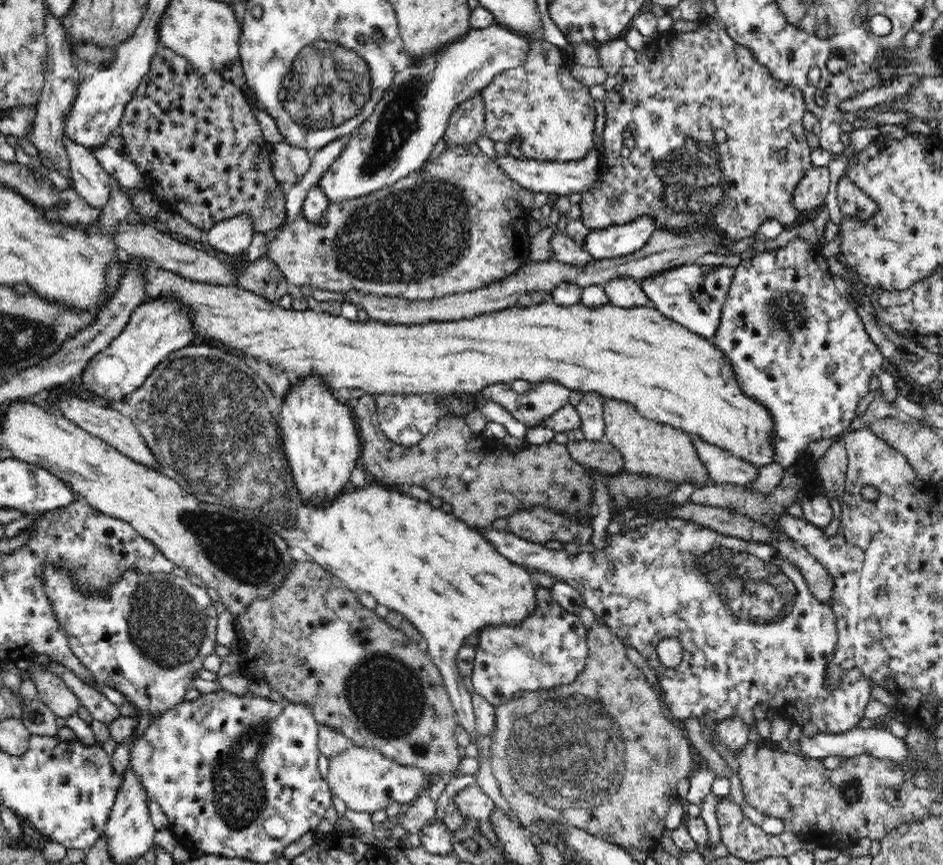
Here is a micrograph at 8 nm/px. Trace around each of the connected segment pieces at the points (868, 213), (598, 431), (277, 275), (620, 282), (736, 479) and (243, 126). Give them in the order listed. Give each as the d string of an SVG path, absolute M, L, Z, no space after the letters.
M842 175L838 180L837 192L840 211L846 217L855 218L857 222L864 224L878 212L876 204L866 195L860 193L854 184L847 180L846 175Z
M590 392L590 394L584 394L580 403L575 406L581 420L581 430L588 440L600 441L604 439L604 399L606 398L601 394Z
M266 254L248 264L236 278L236 286L273 302L278 302L281 296L288 293L288 285L286 277L268 261Z
M618 276L603 286L609 302L622 308L634 308L651 305L648 295L641 286L641 281L629 276Z
M690 437L697 449L697 454L709 471L711 484L730 483L745 486L746 483L756 480L758 470L752 463L743 461L724 449L706 444L699 438Z
M158 45L156 50L156 54L154 54L150 63L150 70L142 78L130 102L126 103L125 113L122 115L122 120L119 124L119 133L123 138L127 156L139 167L142 175L147 177L149 186L159 196L162 203L169 210L180 214L188 223L200 229L204 234L208 230L213 229L218 222L229 221L232 217L238 216L246 216L248 221L251 222L252 230L255 234L269 234L281 229L287 223L285 194L287 187L279 183L276 175L273 173L271 161L272 144L264 138L257 120L252 114L251 106L249 105L250 101L246 99L245 95L247 92L230 82L225 77L225 74L221 72L202 74L202 71L197 70L189 59L178 56L168 46Z

